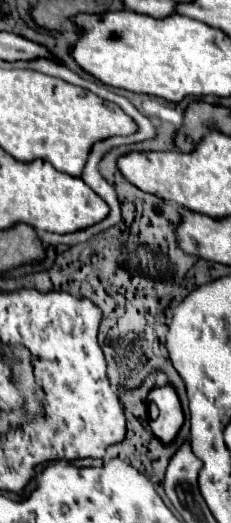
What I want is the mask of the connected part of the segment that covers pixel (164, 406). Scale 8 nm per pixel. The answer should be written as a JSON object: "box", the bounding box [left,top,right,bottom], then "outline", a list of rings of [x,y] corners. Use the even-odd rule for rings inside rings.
{"box":[148,384,184,442],"outline":[[[164,384],[164,386],[152,388],[148,398],[150,398],[150,402],[154,402],[158,406],[158,416],[154,420],[150,420],[152,432],[162,442],[172,442],[184,422],[184,414],[182,414],[182,406],[180,406],[176,390],[170,384]]]}

